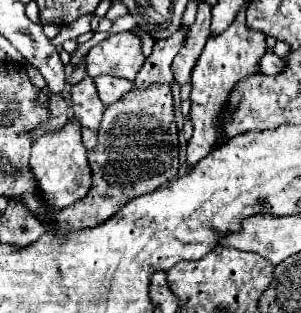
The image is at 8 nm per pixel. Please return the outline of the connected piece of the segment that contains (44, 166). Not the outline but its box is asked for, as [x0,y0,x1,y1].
[31,118,91,210]

